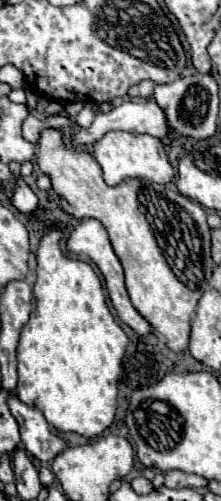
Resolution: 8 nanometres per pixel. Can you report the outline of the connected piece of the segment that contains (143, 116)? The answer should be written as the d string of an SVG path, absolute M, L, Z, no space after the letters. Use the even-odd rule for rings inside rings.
M123 102L113 108L109 114L97 114L89 128L79 128L73 136L75 144L93 144L109 130L127 130L133 134L151 134L157 138L169 136L171 128L167 128L167 116L163 116L163 108L149 102Z

